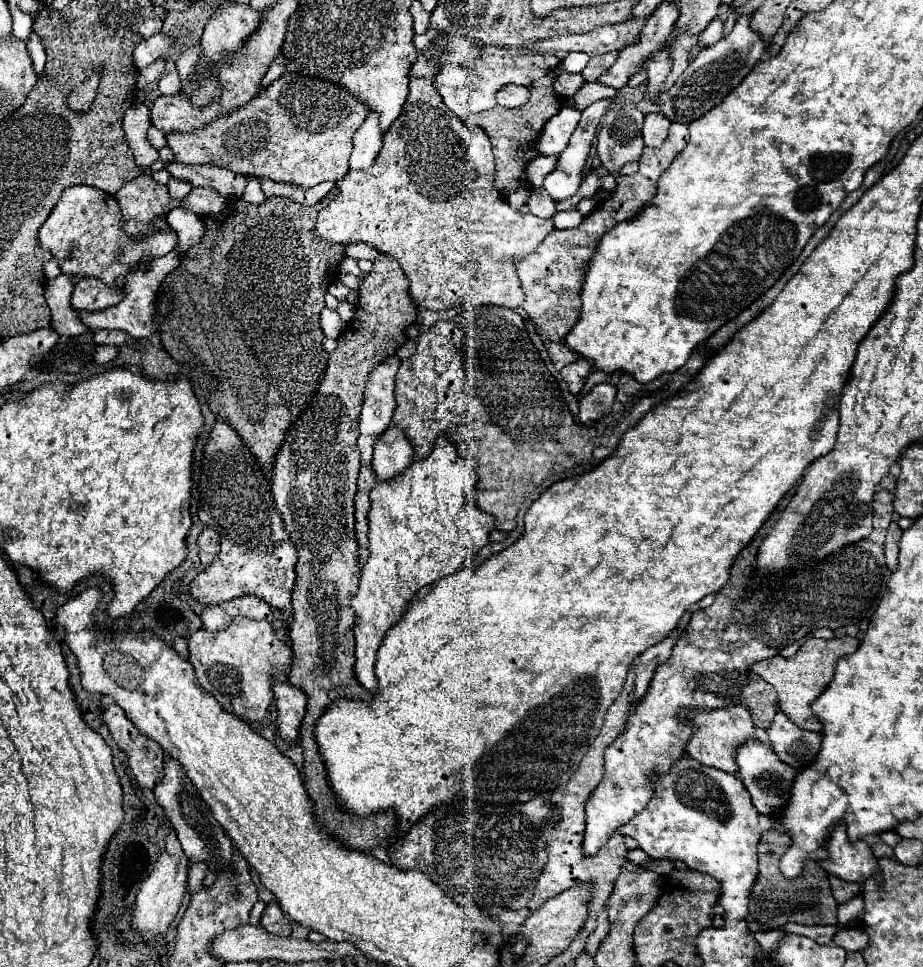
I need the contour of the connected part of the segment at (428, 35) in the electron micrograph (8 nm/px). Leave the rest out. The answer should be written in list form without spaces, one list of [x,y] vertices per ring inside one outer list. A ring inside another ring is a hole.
[[[429,28],[421,36],[413,36],[413,44],[417,60],[411,64],[411,76],[433,80],[441,66],[459,64],[471,58],[469,42],[463,42],[461,36],[445,36],[445,32],[437,32],[435,28]]]

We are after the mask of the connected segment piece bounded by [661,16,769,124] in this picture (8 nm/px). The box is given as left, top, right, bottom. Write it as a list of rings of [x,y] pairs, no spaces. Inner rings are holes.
[[[741,16],[735,22],[735,28],[731,34],[721,38],[709,48],[703,48],[697,58],[689,64],[689,68],[679,76],[675,86],[669,90],[669,94],[663,98],[661,112],[671,120],[679,124],[691,124],[693,120],[701,118],[705,112],[709,112],[715,104],[723,102],[723,98],[741,84],[741,80],[749,74],[749,70],[763,58],[767,42],[749,28],[749,16]]]

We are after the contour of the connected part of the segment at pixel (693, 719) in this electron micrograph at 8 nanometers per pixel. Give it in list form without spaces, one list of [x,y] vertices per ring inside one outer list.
[[[737,704],[737,706],[717,708],[717,710],[709,710],[709,712],[681,710],[679,716],[689,720],[691,724],[695,724],[695,732],[693,732],[693,736],[685,748],[689,758],[693,758],[705,766],[713,766],[713,768],[719,768],[723,772],[735,774],[737,772],[737,764],[735,764],[737,746],[749,738],[755,738],[755,726],[753,726],[749,708],[745,708],[743,704]]]

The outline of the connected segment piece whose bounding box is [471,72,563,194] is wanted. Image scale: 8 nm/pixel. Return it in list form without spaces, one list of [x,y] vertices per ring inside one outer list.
[[[549,72],[547,76],[537,80],[537,84],[531,84],[531,100],[521,108],[507,110],[507,108],[495,106],[495,108],[479,112],[471,118],[471,124],[483,128],[491,140],[493,156],[495,156],[495,180],[493,182],[501,194],[515,192],[517,188],[521,188],[527,182],[525,180],[525,166],[527,164],[525,164],[525,160],[519,158],[519,146],[531,144],[539,136],[539,132],[543,130],[545,122],[553,114],[557,114],[563,106],[563,100],[553,92],[553,78],[555,76],[551,76],[551,72]]]

